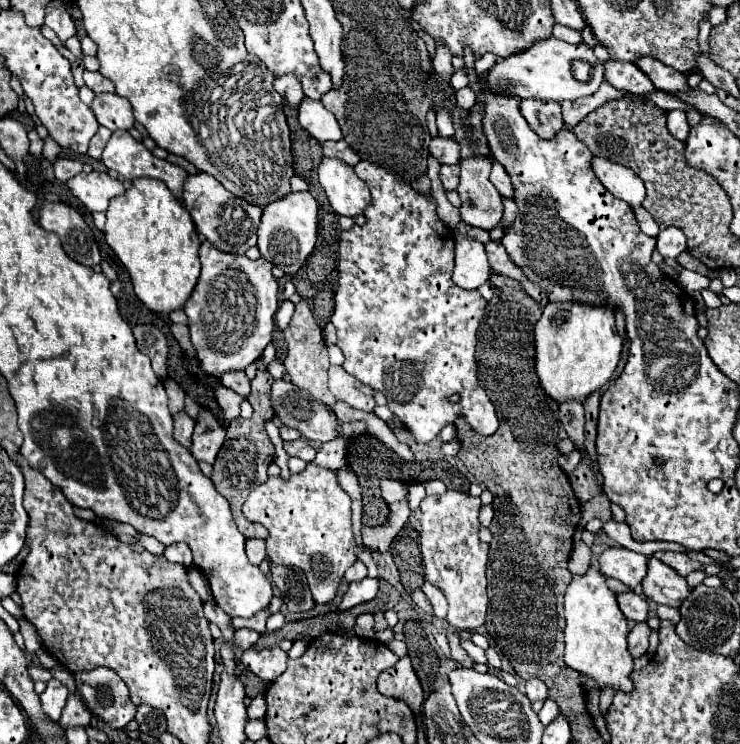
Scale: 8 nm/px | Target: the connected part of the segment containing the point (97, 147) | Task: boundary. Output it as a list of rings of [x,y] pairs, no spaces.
[[[99,126],[98,133],[92,137],[90,141],[90,149],[88,149],[88,157],[92,159],[100,159],[102,152],[112,135],[112,131],[104,126]]]

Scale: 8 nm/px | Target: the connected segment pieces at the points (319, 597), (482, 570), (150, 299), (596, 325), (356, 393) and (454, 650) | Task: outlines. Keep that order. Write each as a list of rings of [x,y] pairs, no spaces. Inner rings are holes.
[[[308,463],[306,471],[288,481],[270,477],[248,495],[242,511],[248,521],[258,521],[270,531],[266,539],[268,557],[278,565],[302,569],[316,605],[332,603],[344,571],[356,561],[350,497],[338,485],[336,473]]]
[[[446,491],[438,497],[424,497],[420,503],[422,509],[422,529],[420,529],[420,553],[422,553],[422,567],[424,579],[434,583],[448,599],[448,615],[446,621],[464,631],[474,631],[484,625],[486,609],[488,609],[488,595],[486,595],[486,563],[488,563],[488,545],[478,539],[478,531],[482,529],[478,521],[480,511],[480,497],[472,497],[460,491]]]
[[[134,179],[130,189],[110,199],[106,217],[106,243],[128,269],[138,299],[156,313],[180,309],[200,277],[200,237],[186,207],[174,199],[166,183]]]
[[[548,303],[536,325],[536,371],[544,391],[556,399],[580,399],[604,387],[622,351],[622,337],[614,323],[612,307],[588,307],[586,303]]]
[[[332,365],[328,369],[328,375],[330,375],[328,385],[330,385],[330,391],[336,399],[346,401],[360,411],[374,411],[376,403],[374,403],[374,389],[372,387],[354,379],[350,373],[344,371],[344,367]]]
[[[450,633],[450,635],[446,635],[448,637],[448,643],[450,643],[450,657],[458,663],[458,665],[462,665],[462,667],[474,667],[474,659],[460,647],[460,641],[458,641],[458,635],[456,633]]]

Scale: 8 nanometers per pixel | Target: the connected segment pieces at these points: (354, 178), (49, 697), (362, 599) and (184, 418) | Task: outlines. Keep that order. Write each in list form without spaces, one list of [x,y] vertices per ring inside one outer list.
[[[322,157],[318,165],[318,179],[328,195],[332,209],[338,215],[354,217],[362,213],[372,201],[366,183],[362,183],[354,169],[340,159]]]
[[[50,679],[40,699],[42,699],[42,709],[46,711],[46,715],[50,715],[52,721],[60,719],[62,709],[66,705],[66,697],[68,697],[68,689],[58,679]]]
[[[366,577],[362,581],[354,581],[348,587],[348,593],[344,595],[344,599],[340,603],[340,609],[350,609],[354,605],[372,601],[376,597],[376,593],[378,593],[378,579]]]
[[[184,411],[174,415],[174,439],[186,449],[190,449],[192,431],[194,431],[194,421]]]

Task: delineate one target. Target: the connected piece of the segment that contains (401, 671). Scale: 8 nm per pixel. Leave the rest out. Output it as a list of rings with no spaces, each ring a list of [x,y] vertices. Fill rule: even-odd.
[[[402,657],[394,667],[380,673],[378,691],[386,697],[402,699],[408,707],[412,707],[414,715],[420,715],[424,693],[422,693],[420,681],[412,669],[410,657]]]

